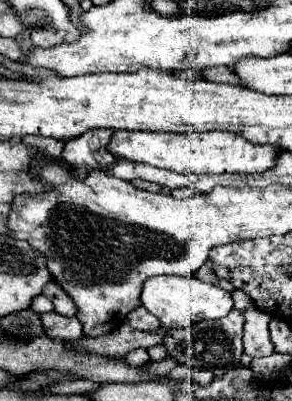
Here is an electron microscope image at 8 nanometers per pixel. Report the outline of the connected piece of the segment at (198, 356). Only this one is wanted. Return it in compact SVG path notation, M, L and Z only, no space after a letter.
M233 309L231 315L227 315L223 319L199 321L189 329L167 331L167 335L163 337L163 345L169 353L169 357L173 357L181 365L189 365L193 369L207 369L213 375L225 375L227 371L231 371L233 367L237 367L241 363L241 355L229 355L229 347L233 353L235 351L243 353L241 337L243 337L243 315Z

